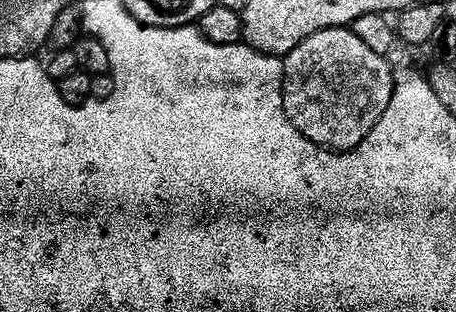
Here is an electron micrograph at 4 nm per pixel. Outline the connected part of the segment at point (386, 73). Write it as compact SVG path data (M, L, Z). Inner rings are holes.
M350 27L312 33L284 57L282 92L288 121L317 147L341 153L355 151L376 129L394 92L395 68L385 55L368 49Z

